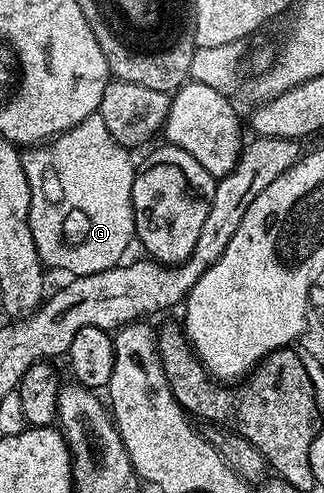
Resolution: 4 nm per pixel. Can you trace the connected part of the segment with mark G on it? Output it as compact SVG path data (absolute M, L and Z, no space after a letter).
M99 111L82 119L82 123L70 131L59 133L51 141L29 148L23 154L26 179L30 183L30 231L40 260L49 270L61 269L72 277L85 277L113 269L125 260L124 252L136 236L132 210L132 184L136 169L132 165L132 157L133 154L119 145L110 131L106 131L106 122Z

